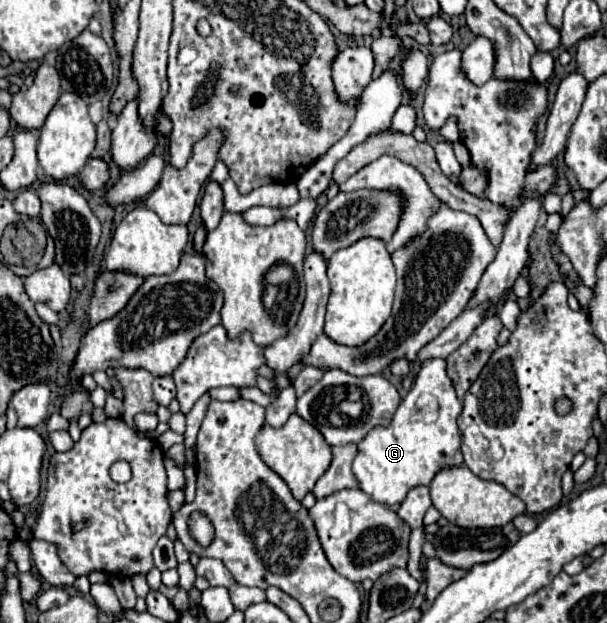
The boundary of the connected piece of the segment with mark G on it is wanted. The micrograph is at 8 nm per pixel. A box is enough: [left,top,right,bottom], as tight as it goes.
[353,358,463,504]

